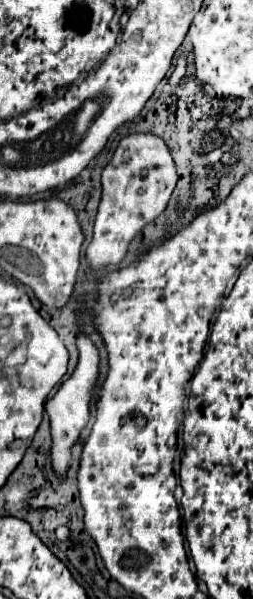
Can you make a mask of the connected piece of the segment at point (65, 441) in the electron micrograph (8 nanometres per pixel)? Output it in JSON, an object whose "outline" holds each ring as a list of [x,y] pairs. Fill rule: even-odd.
{"outline":[[[79,335],[77,339],[77,347],[79,347],[79,363],[75,373],[59,387],[57,395],[53,399],[47,401],[45,409],[49,413],[51,419],[51,435],[53,435],[53,449],[51,449],[51,457],[53,457],[53,471],[57,473],[57,477],[65,477],[67,467],[69,467],[69,459],[71,459],[71,447],[73,443],[79,439],[81,429],[87,425],[89,421],[89,401],[91,401],[91,391],[95,387],[97,375],[99,375],[99,351],[97,347],[89,341],[87,335]]]}

